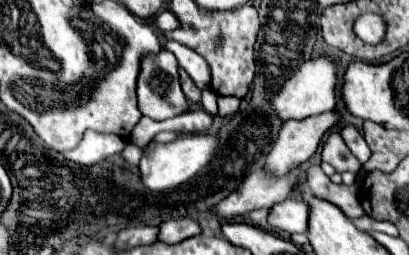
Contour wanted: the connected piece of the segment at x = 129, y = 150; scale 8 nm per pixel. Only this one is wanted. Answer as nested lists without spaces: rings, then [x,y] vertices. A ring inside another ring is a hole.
[[[127,145],[125,149],[123,149],[123,159],[127,159],[131,165],[137,165],[139,163],[139,159],[141,159],[141,155],[145,153],[145,149],[141,149],[141,147],[137,147],[137,145]]]

